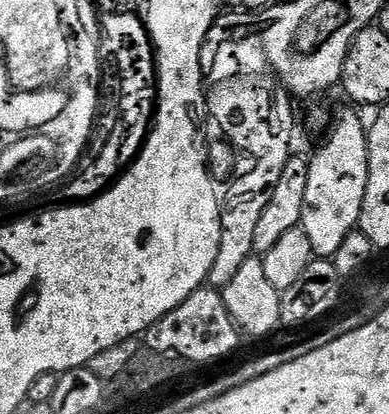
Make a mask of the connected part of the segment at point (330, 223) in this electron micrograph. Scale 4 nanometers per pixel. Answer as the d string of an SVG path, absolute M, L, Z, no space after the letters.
M341 112L337 121L328 129L329 137L321 144L321 149L314 156L308 157L307 191L303 198L303 214L301 229L311 241L314 257L331 258L339 246L343 246L347 234L358 231L363 210L363 198L367 194L367 178L369 177L369 138L366 121L361 121L353 112Z

